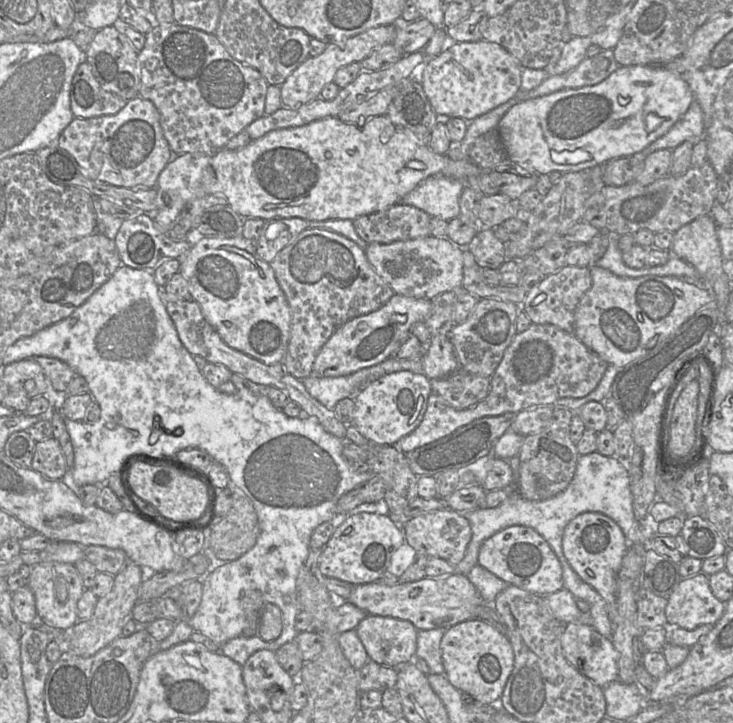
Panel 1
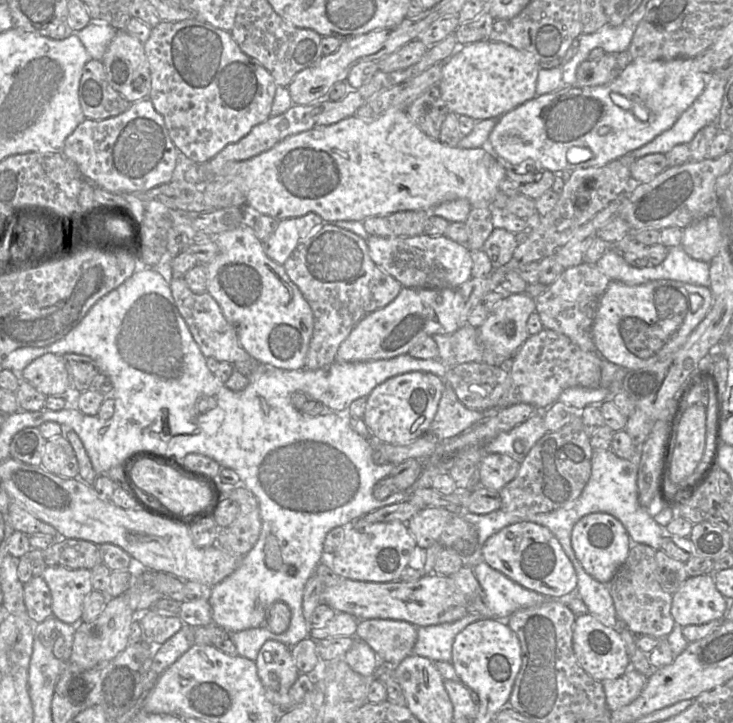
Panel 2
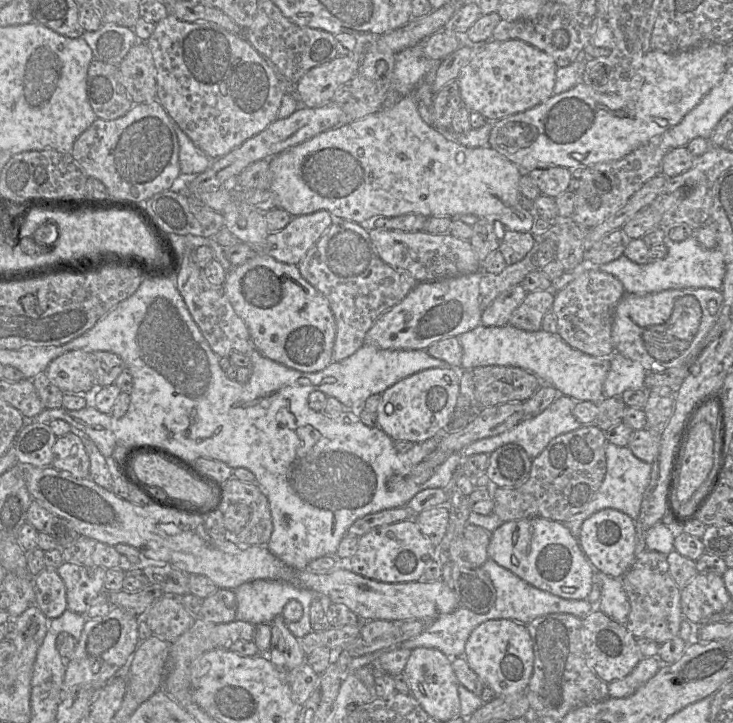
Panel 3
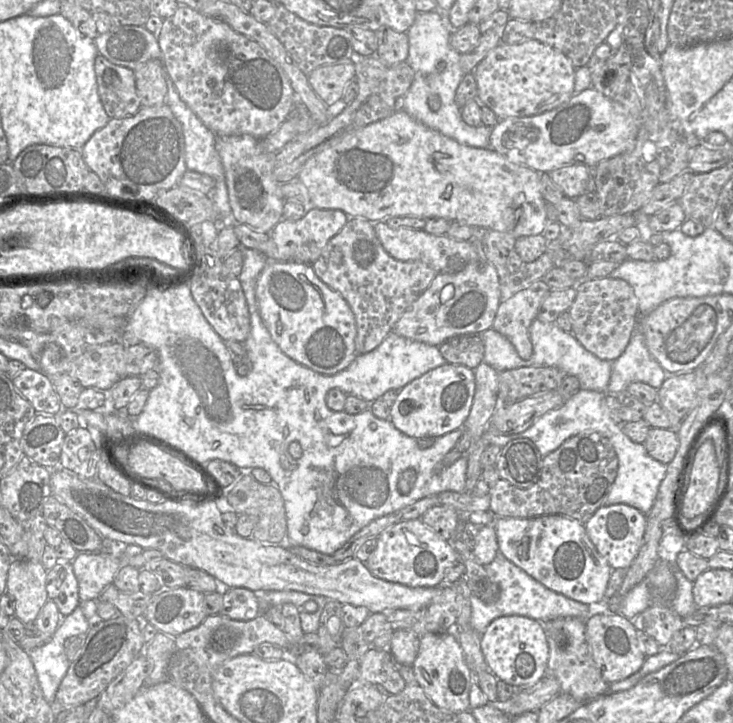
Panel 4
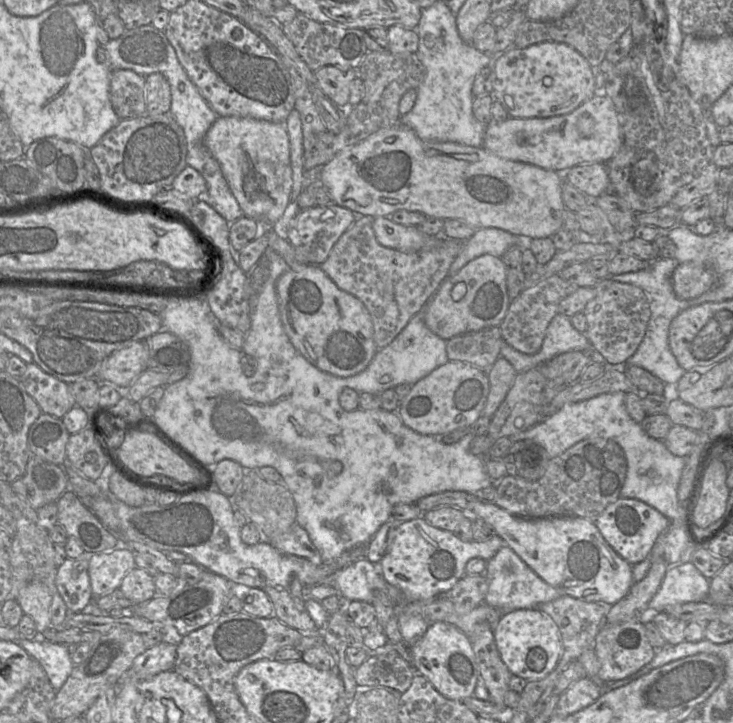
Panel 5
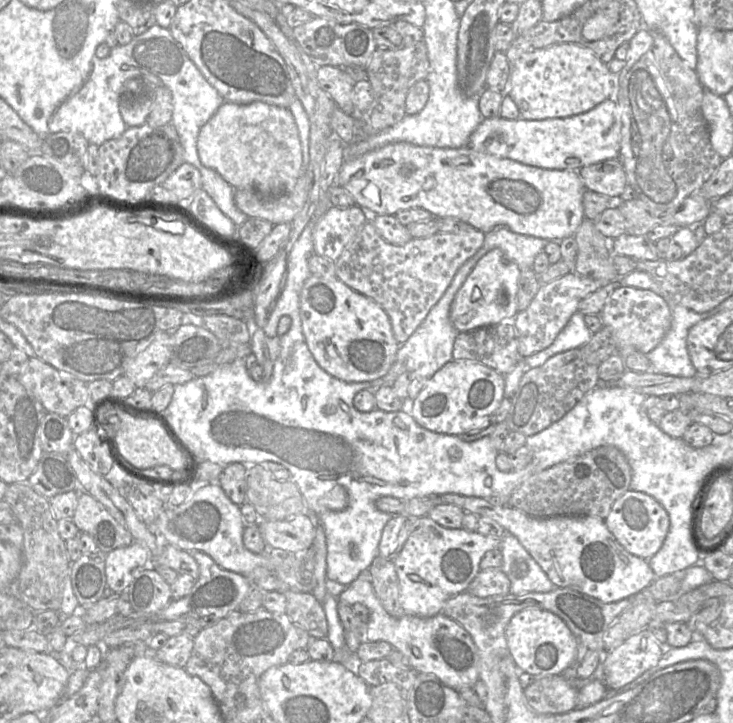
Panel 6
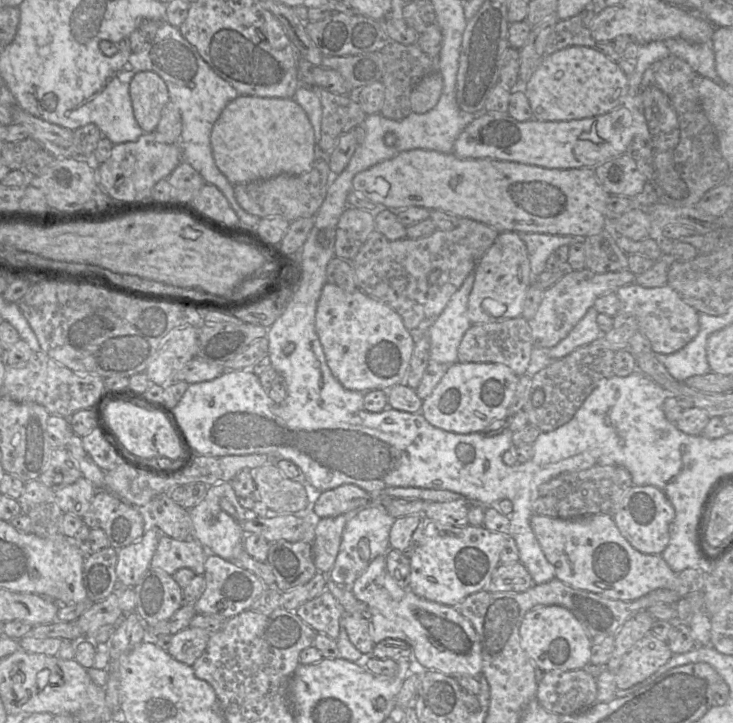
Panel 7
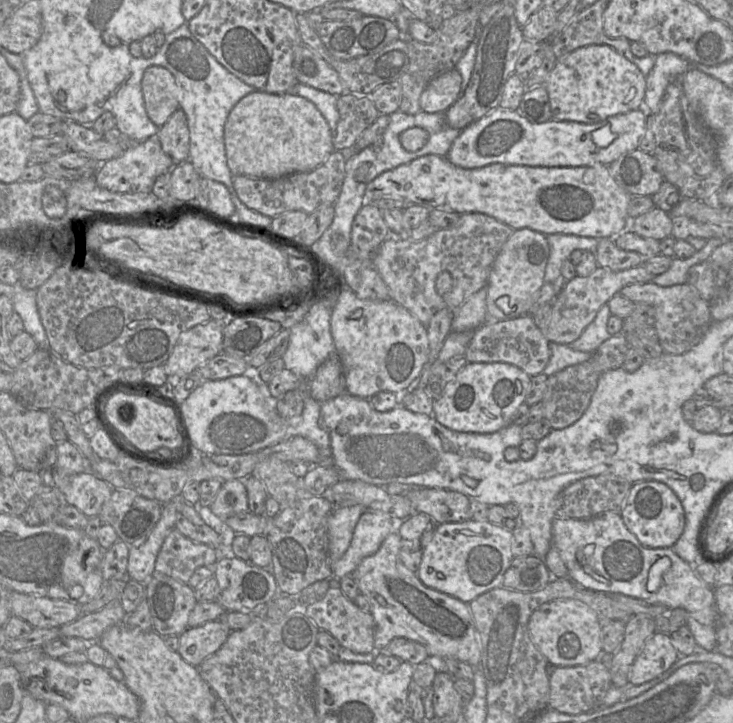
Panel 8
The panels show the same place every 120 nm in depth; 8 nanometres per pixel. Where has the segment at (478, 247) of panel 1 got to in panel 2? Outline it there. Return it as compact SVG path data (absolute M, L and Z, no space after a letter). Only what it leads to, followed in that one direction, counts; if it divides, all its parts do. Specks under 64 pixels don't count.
M495 227L484 242L481 250L489 257L494 268L506 264L522 240L522 234L514 234L501 227Z

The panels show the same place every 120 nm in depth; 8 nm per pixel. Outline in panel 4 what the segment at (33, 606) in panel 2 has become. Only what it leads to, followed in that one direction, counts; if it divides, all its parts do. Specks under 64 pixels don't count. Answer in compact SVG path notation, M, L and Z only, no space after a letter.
M71 562L57 563L47 571L46 590L62 616L69 615L80 605L78 581Z

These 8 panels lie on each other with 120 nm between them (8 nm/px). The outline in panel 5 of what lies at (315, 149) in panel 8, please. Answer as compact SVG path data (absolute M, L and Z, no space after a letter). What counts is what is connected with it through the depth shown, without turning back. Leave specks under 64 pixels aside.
M218 116L203 145L219 162L222 173L244 216L258 224L256 238L272 230L291 201L293 171L285 123L235 116Z

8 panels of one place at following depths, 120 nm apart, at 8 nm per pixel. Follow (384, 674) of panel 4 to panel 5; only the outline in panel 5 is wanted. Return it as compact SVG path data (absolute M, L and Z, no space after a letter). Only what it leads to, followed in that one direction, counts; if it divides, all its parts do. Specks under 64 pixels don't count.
M400 655L369 656L357 669L358 686L385 686L405 693L412 684L414 672Z

